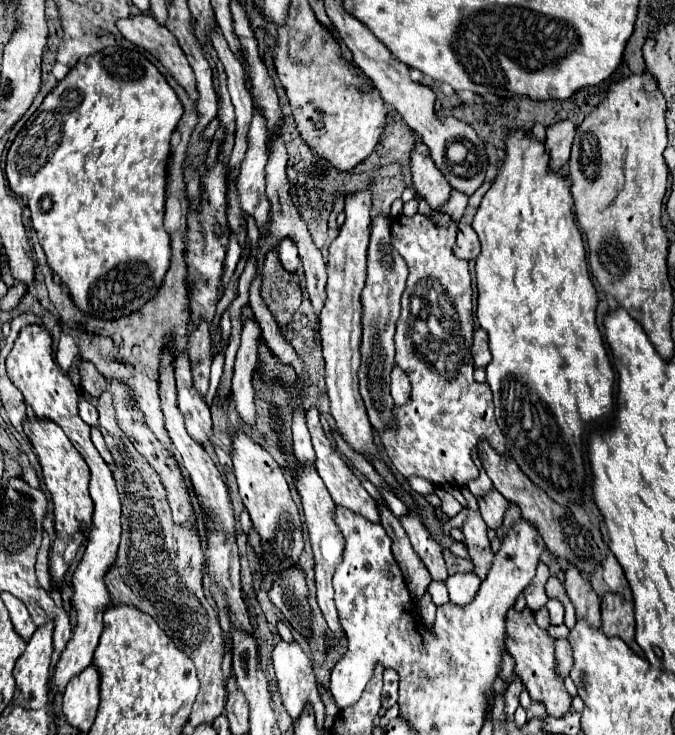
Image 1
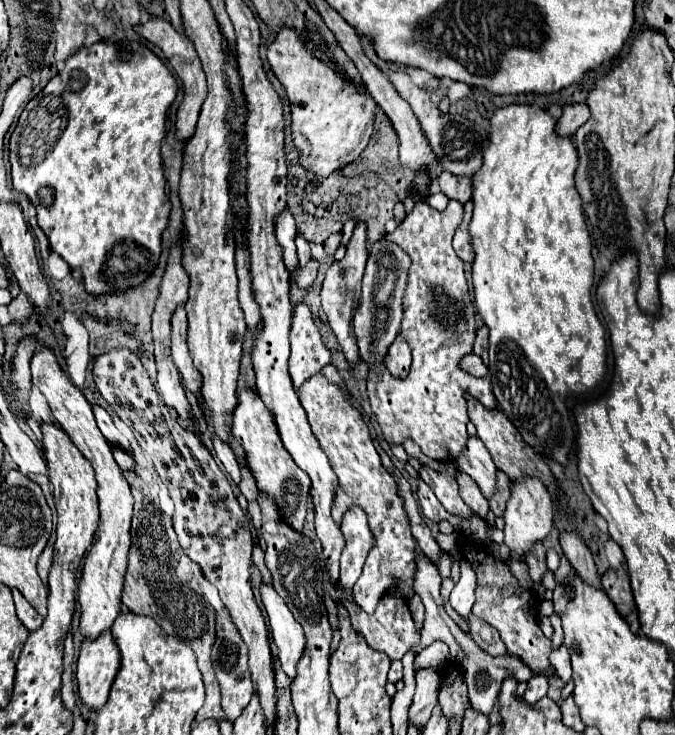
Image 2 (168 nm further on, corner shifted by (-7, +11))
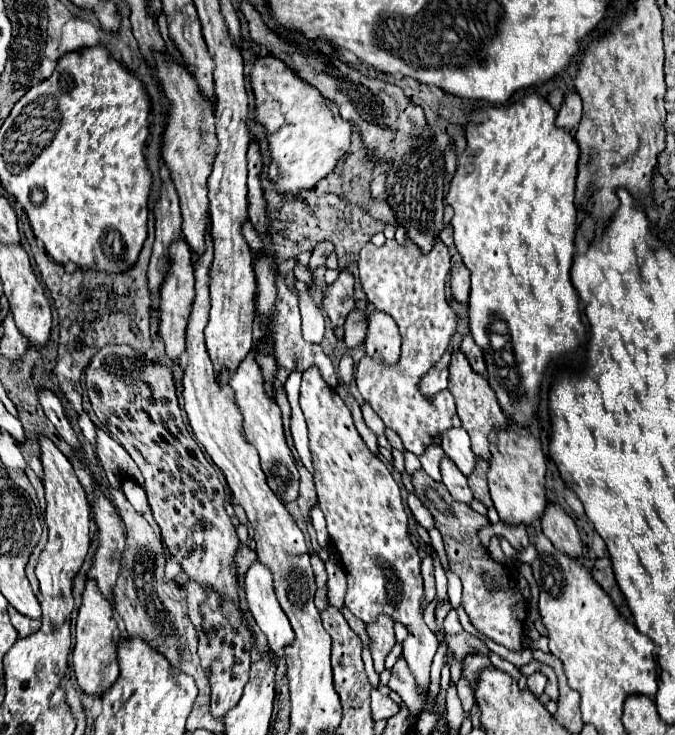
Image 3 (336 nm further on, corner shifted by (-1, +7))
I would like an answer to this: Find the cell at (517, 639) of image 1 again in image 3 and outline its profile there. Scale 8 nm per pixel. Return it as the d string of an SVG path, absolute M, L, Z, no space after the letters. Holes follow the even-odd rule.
M423 469L413 473L413 487L415 493L419 495L419 499L423 501L423 505L431 511L431 515L435 517L435 527L439 529L439 533L443 535L445 541L445 551L447 551L447 559L449 559L449 567L453 573L459 575L459 579L463 581L463 607L473 623L475 629L479 629L481 633L485 633L489 639L493 639L495 643L521 653L523 651L523 621L527 619L525 613L525 605L523 605L523 595L519 593L517 583L509 577L507 567L495 563L489 555L489 551L481 545L477 531L485 525L489 525L489 519L485 515L479 515L477 511L473 511L467 503L459 503L453 501L449 491L445 489L443 483L433 481ZM425 487L433 487L439 497L449 505L451 513L443 513L439 511L433 501L427 499L425 495Z

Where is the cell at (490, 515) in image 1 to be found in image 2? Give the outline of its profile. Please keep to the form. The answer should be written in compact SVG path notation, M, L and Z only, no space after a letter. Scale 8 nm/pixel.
M469 437L463 453L459 455L459 459L455 459L455 465L459 471L467 473L479 485L479 489L487 499L495 493L497 467L481 439Z

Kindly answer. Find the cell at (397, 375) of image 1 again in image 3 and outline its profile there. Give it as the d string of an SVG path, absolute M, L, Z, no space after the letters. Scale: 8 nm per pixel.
M381 311L369 313L369 333L365 339L365 351L375 361L397 365L401 357L401 335L393 317Z

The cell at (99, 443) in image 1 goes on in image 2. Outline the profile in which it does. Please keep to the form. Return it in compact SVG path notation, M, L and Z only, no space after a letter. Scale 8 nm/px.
M113 447L113 455L115 455L117 465L119 465L123 471L133 471L133 469L135 469L135 461L133 461L133 457L131 457L129 453L125 453L123 449Z

